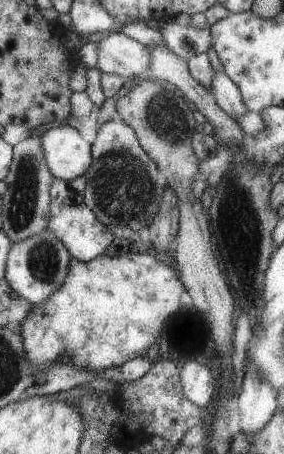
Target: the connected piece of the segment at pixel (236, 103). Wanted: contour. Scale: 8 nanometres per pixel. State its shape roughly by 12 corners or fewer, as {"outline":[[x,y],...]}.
{"outline":[[214,72],[209,91],[230,118],[248,111],[238,87]]}

